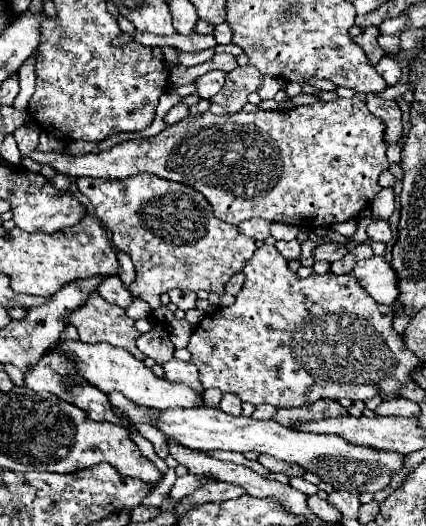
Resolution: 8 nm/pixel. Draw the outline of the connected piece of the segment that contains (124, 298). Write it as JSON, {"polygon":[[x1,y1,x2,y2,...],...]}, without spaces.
{"polygon":[[104,278,98,286,96,292,110,304,116,304,120,308,128,308,132,302,132,294,124,288,124,284,120,282,120,278]]}

